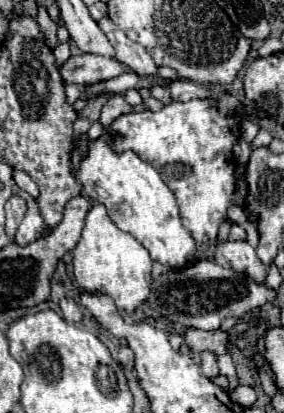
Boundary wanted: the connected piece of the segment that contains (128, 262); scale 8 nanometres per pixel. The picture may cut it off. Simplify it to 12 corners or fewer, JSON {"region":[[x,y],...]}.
{"region":[[94,205],[72,251],[82,291],[134,313],[150,293],[146,247]]}

